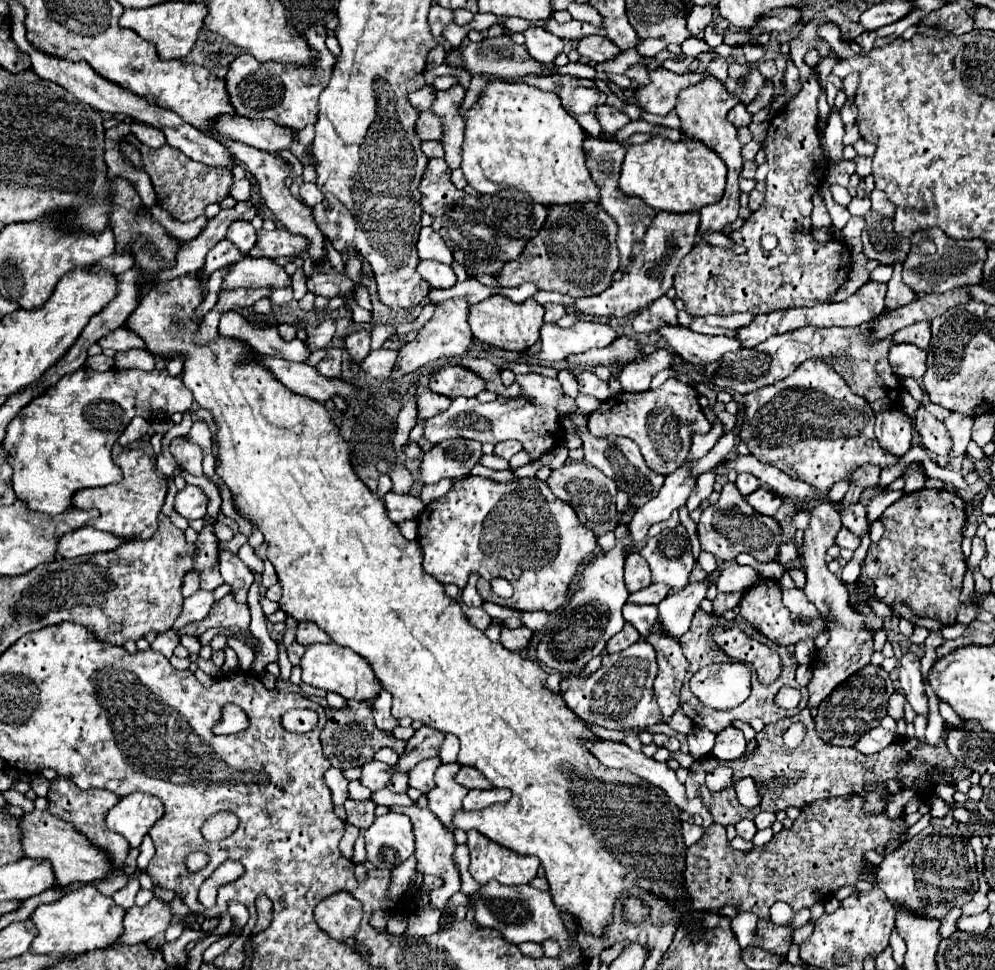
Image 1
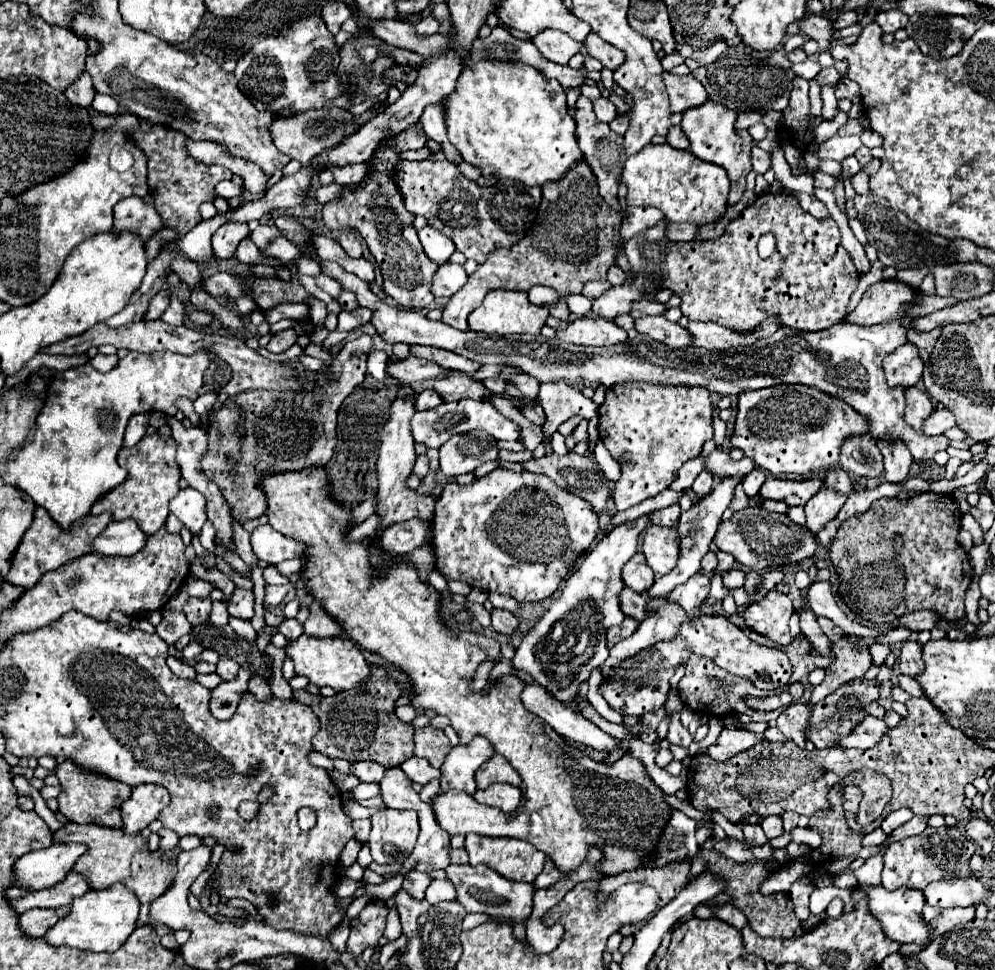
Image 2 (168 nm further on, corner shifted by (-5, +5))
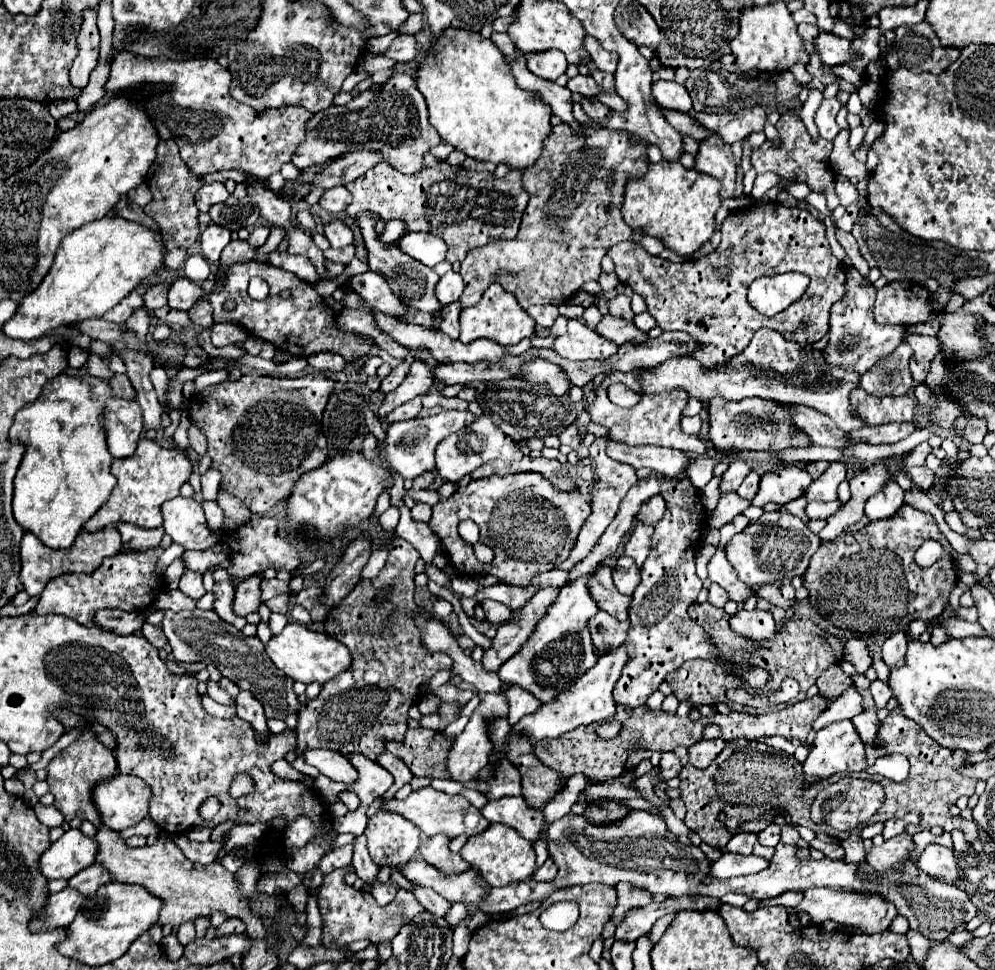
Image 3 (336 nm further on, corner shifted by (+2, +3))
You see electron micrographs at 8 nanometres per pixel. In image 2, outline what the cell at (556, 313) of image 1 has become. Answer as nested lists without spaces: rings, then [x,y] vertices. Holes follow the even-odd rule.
[[[559,299],[559,301],[555,301],[555,303],[547,303],[547,307],[549,307],[549,313],[551,313],[553,317],[559,317],[559,319],[563,319],[563,321],[567,321],[569,315],[571,315],[571,311],[569,311],[569,307],[567,307],[567,303],[565,303],[563,299]]]

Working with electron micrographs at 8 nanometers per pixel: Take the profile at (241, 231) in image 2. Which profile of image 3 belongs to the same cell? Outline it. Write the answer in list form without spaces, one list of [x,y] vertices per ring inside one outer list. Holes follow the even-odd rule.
[[[208,225],[200,235],[200,243],[204,257],[212,263],[218,263],[222,249],[230,243],[230,231],[218,225]]]

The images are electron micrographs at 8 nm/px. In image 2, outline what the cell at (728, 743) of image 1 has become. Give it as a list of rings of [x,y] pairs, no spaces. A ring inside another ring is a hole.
[[[723,729],[717,743],[709,747],[709,755],[715,761],[727,761],[741,751],[747,751],[757,741],[761,741],[761,733],[753,733],[747,729]]]

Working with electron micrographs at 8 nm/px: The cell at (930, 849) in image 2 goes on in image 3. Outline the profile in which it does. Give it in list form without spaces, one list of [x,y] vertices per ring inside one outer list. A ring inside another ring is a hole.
[[[900,833],[900,835],[892,837],[892,839],[884,841],[884,845],[880,845],[880,847],[872,845],[872,849],[866,853],[866,861],[876,871],[886,871],[894,863],[898,863],[900,859],[904,859],[912,849],[914,849],[912,837],[908,833]]]

